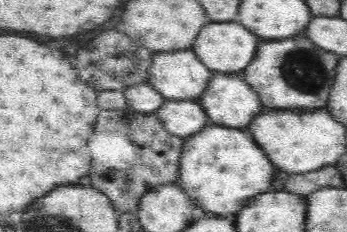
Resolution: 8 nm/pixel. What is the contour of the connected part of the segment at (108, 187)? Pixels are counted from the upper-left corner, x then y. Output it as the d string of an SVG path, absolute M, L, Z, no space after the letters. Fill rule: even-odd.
M130 106L118 110L102 110L96 130L88 142L92 154L90 184L104 190L118 213L135 213L144 194L163 185L179 181L179 158L184 138L170 134L156 113L141 113Z

